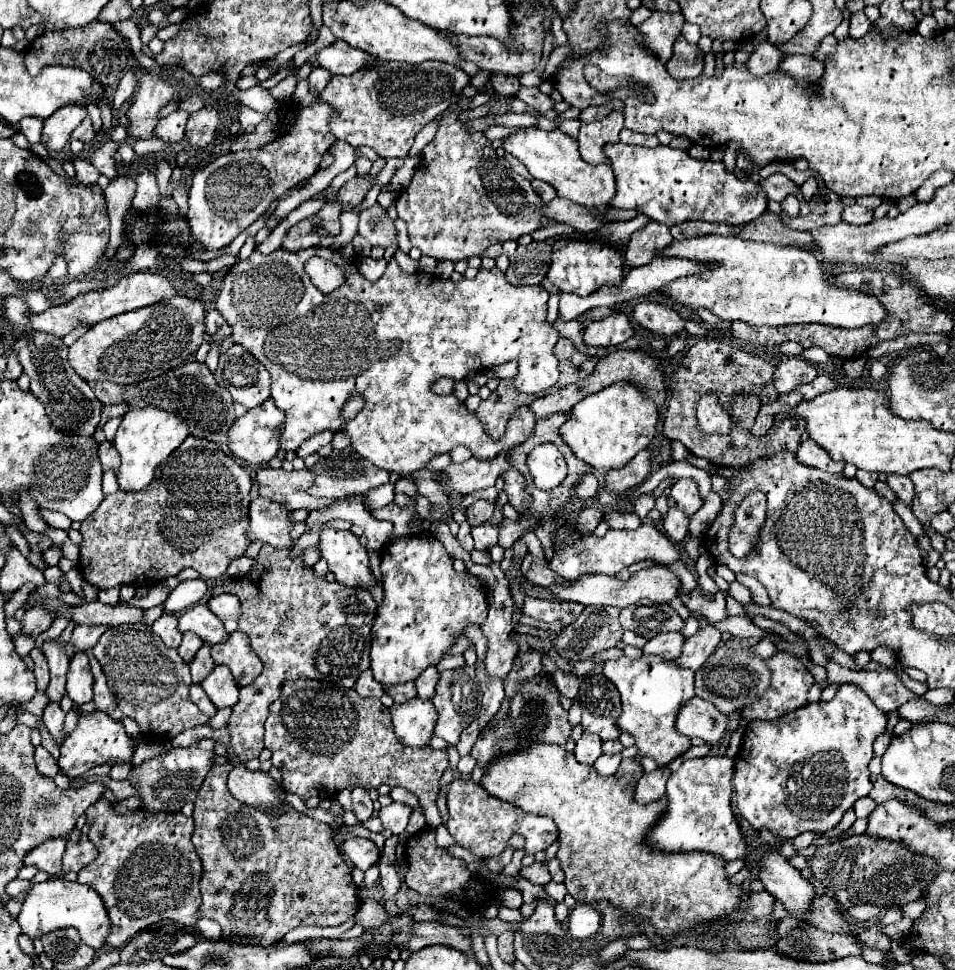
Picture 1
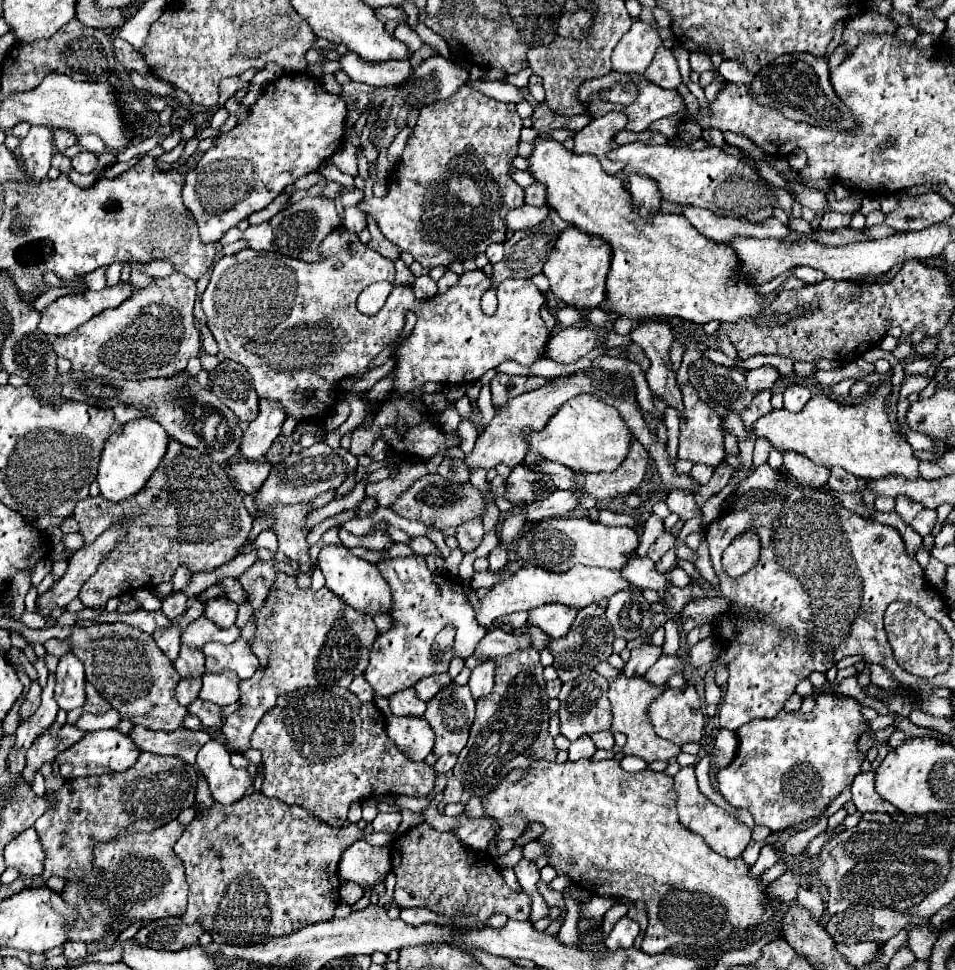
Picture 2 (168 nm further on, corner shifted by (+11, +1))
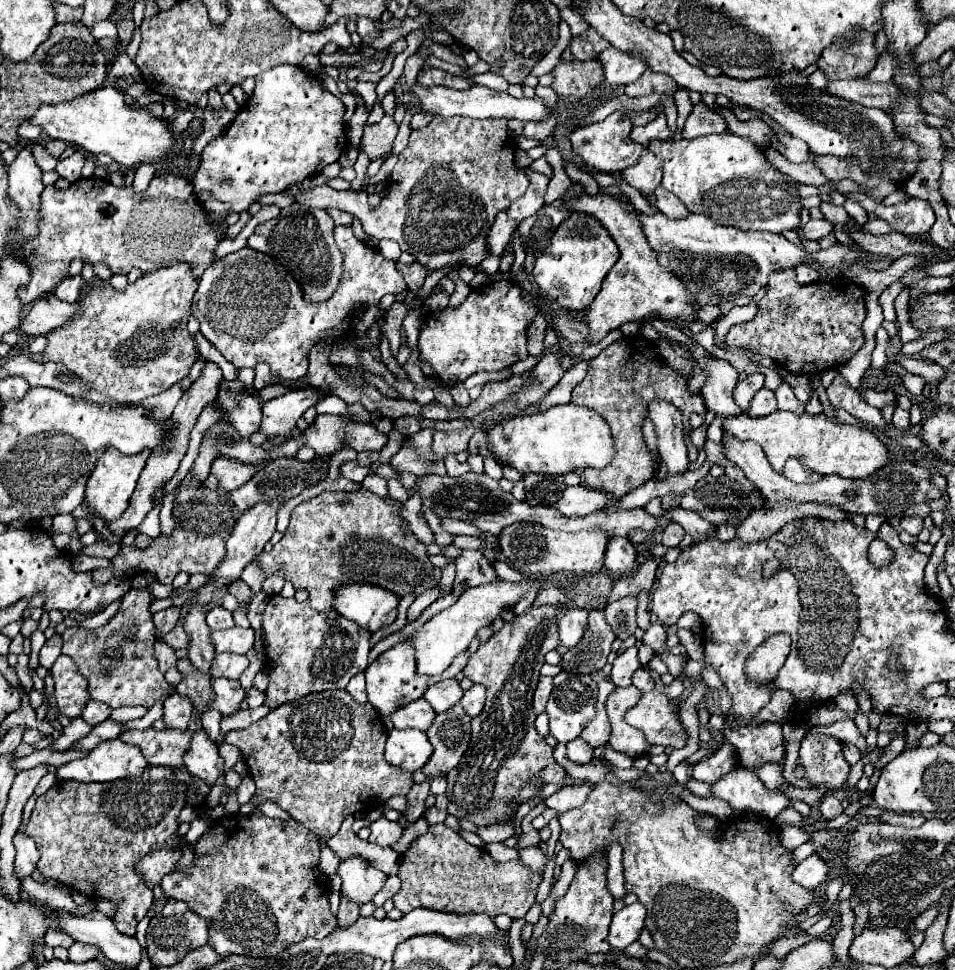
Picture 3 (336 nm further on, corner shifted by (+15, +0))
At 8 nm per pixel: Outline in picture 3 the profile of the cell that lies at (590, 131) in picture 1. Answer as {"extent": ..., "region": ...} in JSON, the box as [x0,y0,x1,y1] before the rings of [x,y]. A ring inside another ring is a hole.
{"extent":[570,111,644,173],"region":[[[620,111],[608,115],[604,121],[600,123],[592,123],[588,127],[580,127],[576,129],[572,135],[570,135],[570,141],[572,141],[572,151],[582,157],[584,165],[600,171],[600,173],[616,173],[620,169],[626,169],[626,167],[632,167],[636,165],[636,161],[640,159],[644,147],[642,145],[636,145],[628,139],[630,135],[630,129],[632,129],[632,123],[630,119],[626,119]]]}

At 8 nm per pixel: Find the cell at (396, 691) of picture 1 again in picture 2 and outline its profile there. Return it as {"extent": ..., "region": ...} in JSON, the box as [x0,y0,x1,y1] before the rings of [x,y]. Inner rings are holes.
{"extent":[390,688,426,716],"region":[[[406,688],[404,692],[398,692],[396,696],[390,696],[390,708],[394,716],[424,716],[426,702],[420,700],[414,692],[414,688]]]}

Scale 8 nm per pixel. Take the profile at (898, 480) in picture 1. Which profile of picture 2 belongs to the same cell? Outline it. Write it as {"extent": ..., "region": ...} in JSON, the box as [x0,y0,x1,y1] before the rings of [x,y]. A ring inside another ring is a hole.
{"extent":[896,498,924,524],"region":[[[906,498],[896,500],[896,512],[902,516],[902,520],[904,520],[906,524],[910,524],[910,522],[912,522],[912,518],[914,518],[922,508],[924,508],[922,504],[916,504],[916,502],[906,500]]]}

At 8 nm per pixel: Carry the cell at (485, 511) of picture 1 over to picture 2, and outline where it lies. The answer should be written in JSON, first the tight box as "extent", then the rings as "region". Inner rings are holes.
{"extent":[456,520,484,554],"region":[[[470,520],[470,522],[464,522],[458,532],[456,532],[456,540],[458,540],[458,548],[464,552],[464,554],[470,554],[474,552],[480,542],[482,542],[482,536],[484,536],[484,528],[482,528],[482,520]]]}

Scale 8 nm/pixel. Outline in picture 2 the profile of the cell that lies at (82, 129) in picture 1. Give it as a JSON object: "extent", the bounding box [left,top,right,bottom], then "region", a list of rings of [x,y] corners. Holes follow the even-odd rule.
{"extent":[54,130,78,152],"region":[[[60,130],[54,132],[54,146],[58,152],[64,152],[68,146],[74,146],[76,142],[78,140],[76,136],[72,136],[72,132],[60,132]]]}

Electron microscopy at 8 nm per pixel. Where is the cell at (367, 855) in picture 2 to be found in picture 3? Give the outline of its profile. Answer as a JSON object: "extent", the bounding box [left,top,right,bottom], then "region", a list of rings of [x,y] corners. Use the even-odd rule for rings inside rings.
{"extent":[338,855,386,905],"region":[[[360,855],[342,861],[338,875],[342,877],[342,895],[360,905],[372,901],[372,897],[382,889],[386,881],[386,875]]]}

